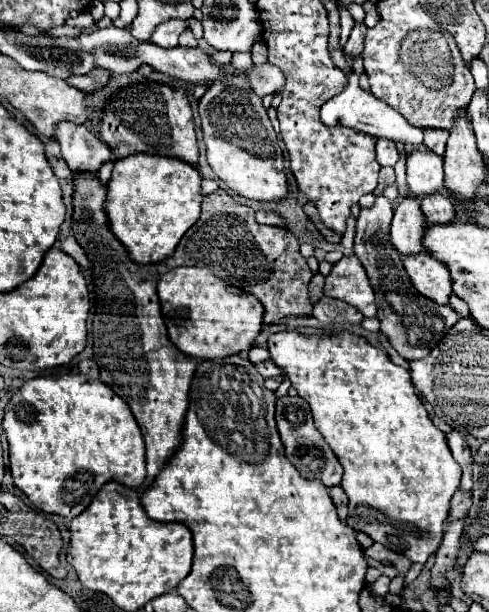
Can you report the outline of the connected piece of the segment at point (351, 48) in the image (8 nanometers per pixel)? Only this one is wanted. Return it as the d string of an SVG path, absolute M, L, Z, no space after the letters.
M356 24L344 46L344 54L350 58L358 58L364 50L364 36L366 36L366 24Z

